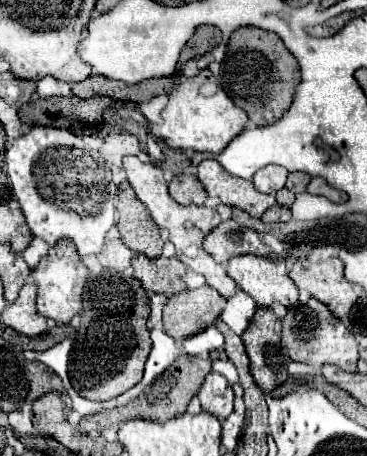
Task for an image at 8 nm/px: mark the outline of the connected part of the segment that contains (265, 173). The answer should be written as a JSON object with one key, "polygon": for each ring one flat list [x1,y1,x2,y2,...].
{"polygon":[[270,164,270,166,260,168,260,170,254,174,252,182,254,182,254,186,256,186,260,192,264,192,264,194,276,194,280,188,284,188,286,176,288,176,288,170,286,170,286,168]]}

